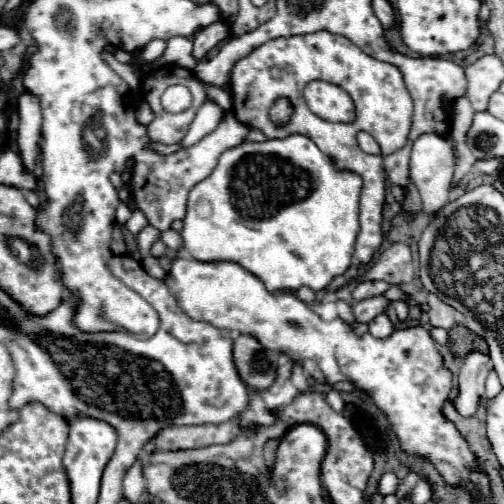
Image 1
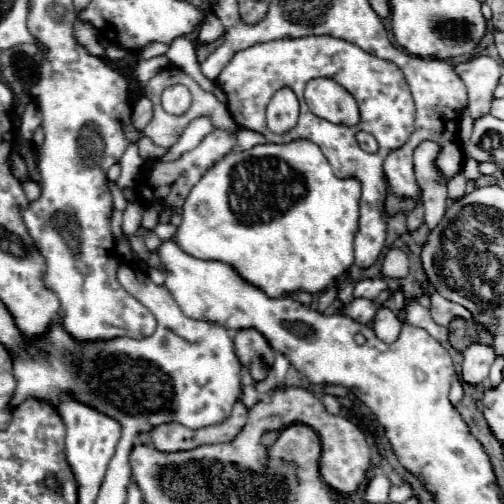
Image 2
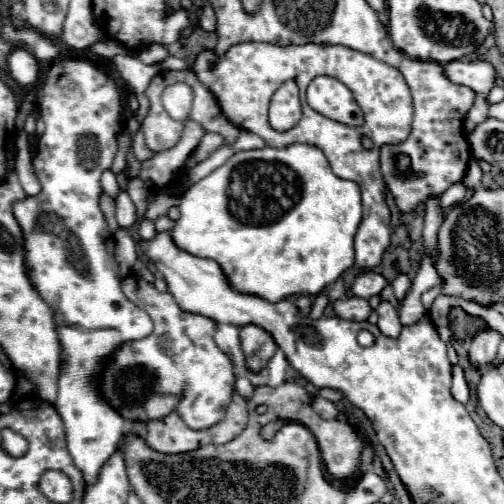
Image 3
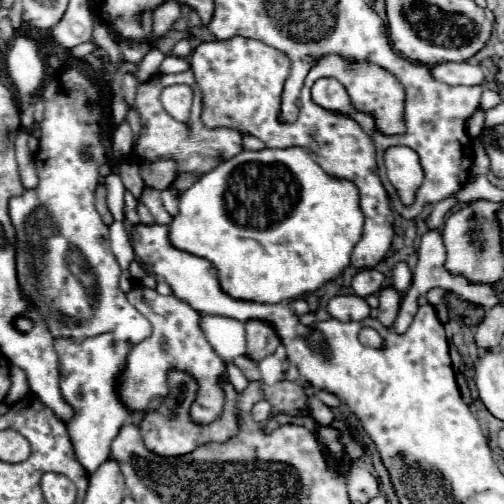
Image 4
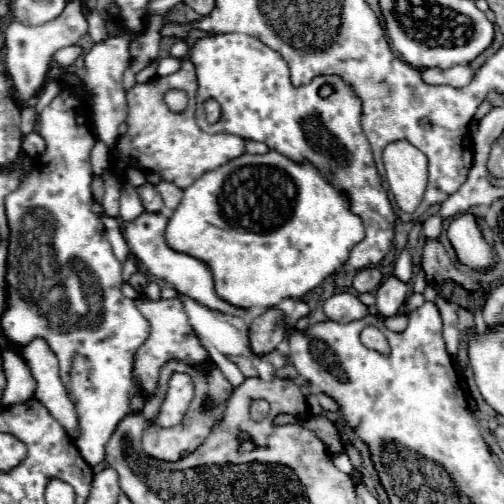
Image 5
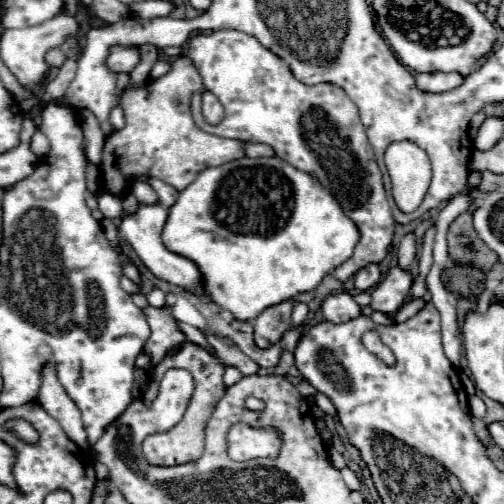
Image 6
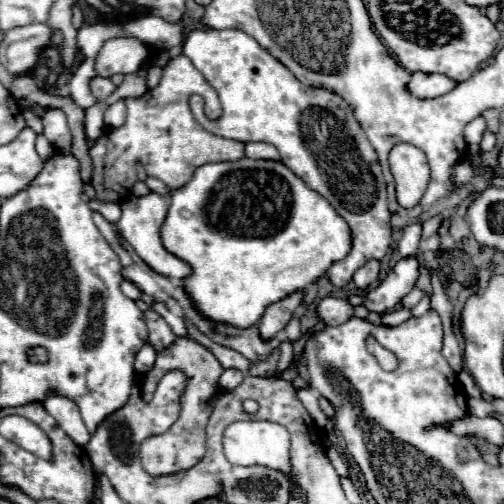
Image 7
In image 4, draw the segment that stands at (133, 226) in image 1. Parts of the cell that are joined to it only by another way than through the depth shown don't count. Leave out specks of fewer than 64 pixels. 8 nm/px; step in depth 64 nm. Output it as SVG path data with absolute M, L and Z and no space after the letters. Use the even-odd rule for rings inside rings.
M112 174L106 178L104 182L108 186L108 208L112 212L112 216L118 220L118 222L124 222L126 220L126 200L124 200L124 194L126 194L126 188L120 180L118 174Z

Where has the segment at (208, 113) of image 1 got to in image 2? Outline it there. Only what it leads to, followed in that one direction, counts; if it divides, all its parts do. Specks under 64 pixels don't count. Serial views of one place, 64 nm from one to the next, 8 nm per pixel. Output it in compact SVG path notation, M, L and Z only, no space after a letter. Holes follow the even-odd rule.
M200 116L200 118L192 120L192 122L188 124L188 128L182 132L180 140L178 140L178 142L170 148L170 152L168 152L166 156L162 156L162 158L164 158L164 160L172 160L172 158L178 158L180 154L196 148L196 146L202 142L202 138L204 138L208 132L212 132L212 130L214 130L214 124L212 124L212 120L210 120L208 116Z

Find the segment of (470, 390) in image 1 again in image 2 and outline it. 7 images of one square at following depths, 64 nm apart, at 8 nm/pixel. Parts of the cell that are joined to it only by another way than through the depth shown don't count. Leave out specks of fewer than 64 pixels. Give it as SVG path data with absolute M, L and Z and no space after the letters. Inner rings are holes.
M472 344L464 352L464 362L462 362L462 382L470 386L484 386L490 366L494 362L494 350L490 346L482 344Z

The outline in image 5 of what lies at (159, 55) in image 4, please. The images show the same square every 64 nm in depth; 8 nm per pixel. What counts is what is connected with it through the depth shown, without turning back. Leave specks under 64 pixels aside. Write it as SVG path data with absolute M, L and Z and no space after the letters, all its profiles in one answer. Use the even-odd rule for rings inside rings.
M154 58L154 60L150 60L138 74L136 74L136 80L138 82L148 82L148 80L152 80L154 76L156 76L156 64L160 62L160 58Z

